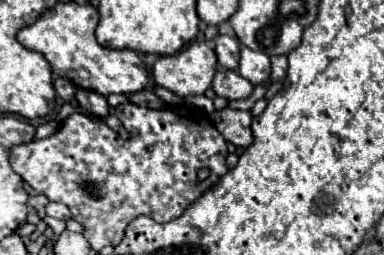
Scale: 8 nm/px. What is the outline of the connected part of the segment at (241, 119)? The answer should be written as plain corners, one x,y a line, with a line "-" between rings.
222,108
222,110
218,110
218,120
216,120
214,126
234,146
248,148
254,140
250,124
252,124
250,112
234,110
234,108

